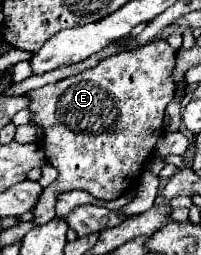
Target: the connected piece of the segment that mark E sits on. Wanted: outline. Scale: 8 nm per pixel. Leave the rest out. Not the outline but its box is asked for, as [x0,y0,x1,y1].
[27,42,175,224]

